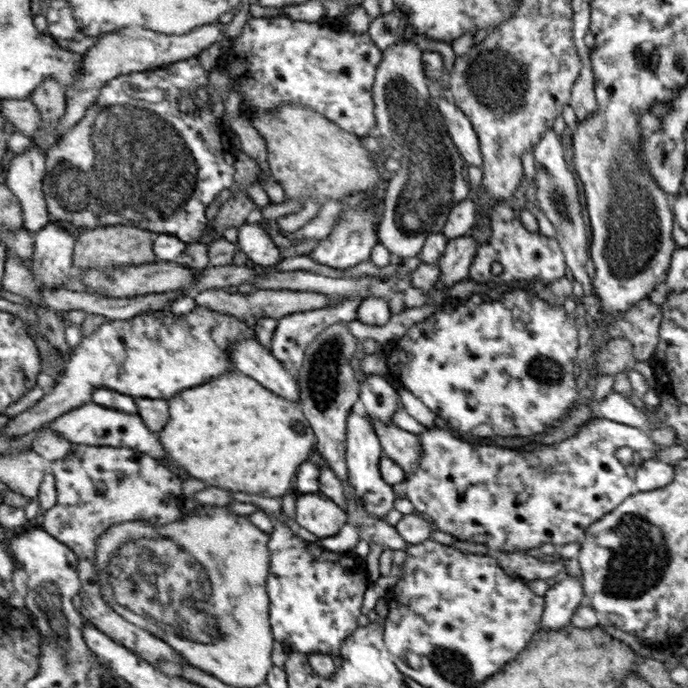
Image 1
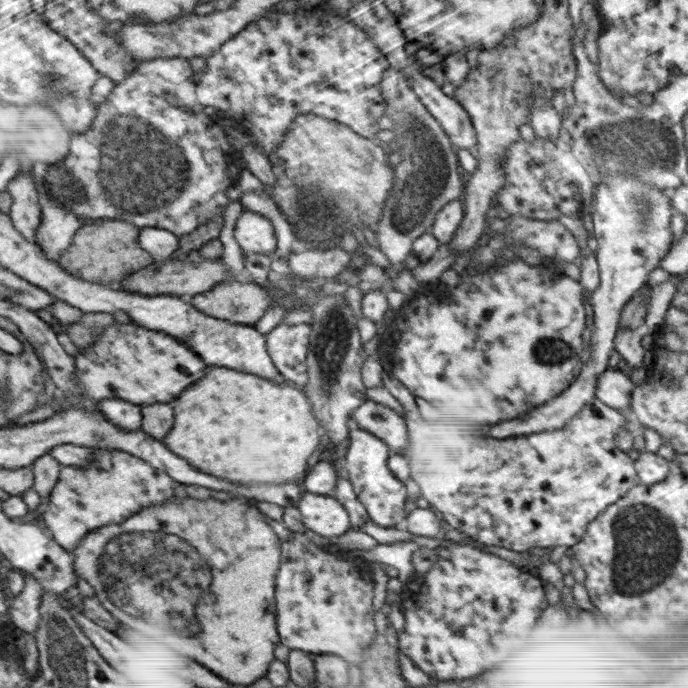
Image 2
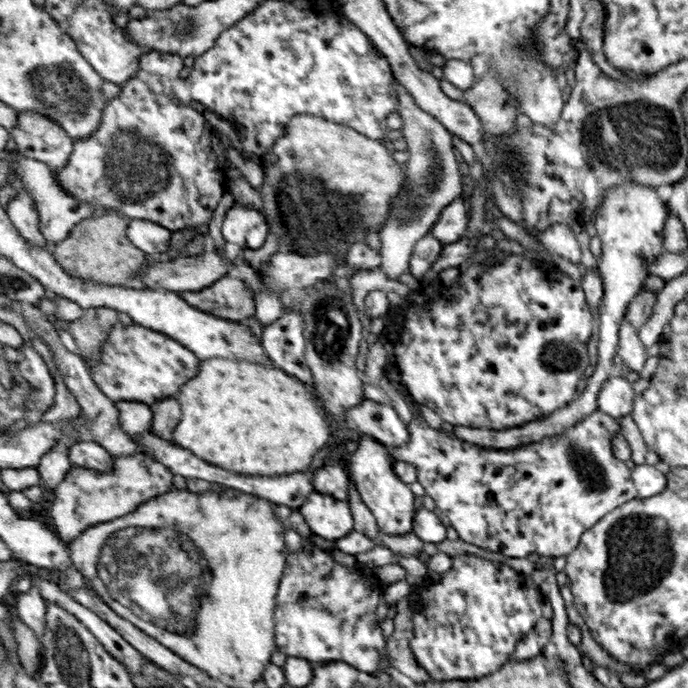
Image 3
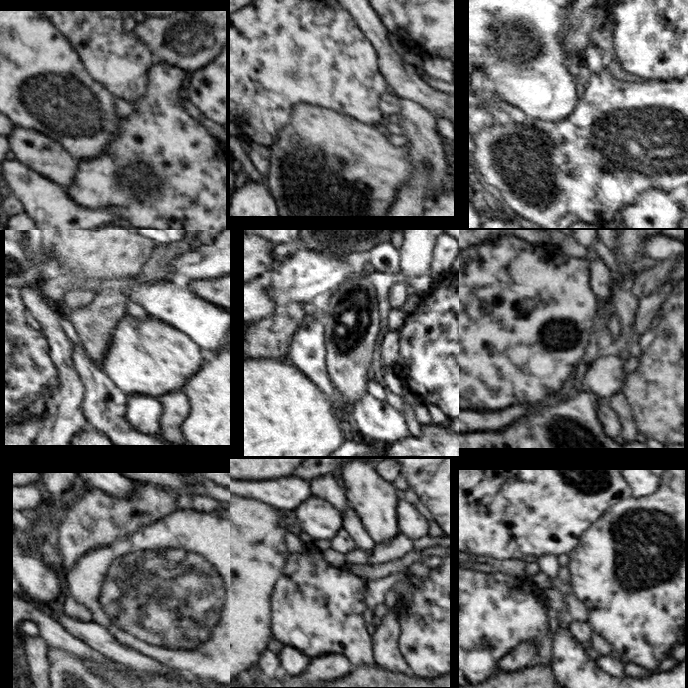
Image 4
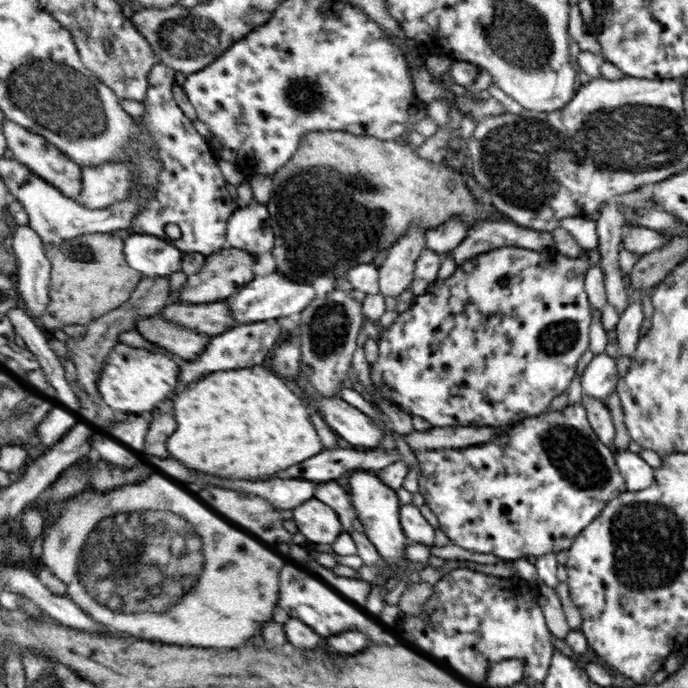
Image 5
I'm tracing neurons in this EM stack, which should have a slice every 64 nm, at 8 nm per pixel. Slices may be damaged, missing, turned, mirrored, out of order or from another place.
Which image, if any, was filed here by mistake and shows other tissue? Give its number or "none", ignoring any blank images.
none

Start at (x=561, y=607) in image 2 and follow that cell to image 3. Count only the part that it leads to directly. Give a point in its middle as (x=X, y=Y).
(x=534, y=644)

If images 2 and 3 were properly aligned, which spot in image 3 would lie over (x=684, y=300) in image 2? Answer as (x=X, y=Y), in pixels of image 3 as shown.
(x=686, y=308)

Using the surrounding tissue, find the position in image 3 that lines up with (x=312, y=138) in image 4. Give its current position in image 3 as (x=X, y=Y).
(x=313, y=153)

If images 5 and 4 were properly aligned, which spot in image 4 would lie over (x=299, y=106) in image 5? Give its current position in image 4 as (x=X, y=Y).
(x=292, y=82)

